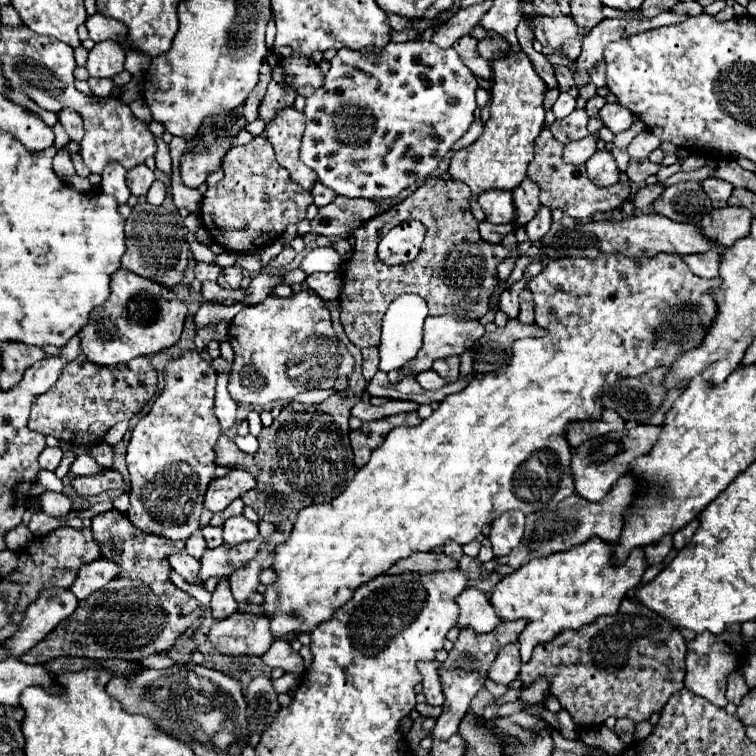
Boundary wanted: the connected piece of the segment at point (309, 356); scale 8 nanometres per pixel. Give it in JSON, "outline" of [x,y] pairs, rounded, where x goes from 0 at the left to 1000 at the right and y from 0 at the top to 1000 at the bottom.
{"outline":[[[405,382],[389,388],[386,393],[354,390],[347,401],[320,409],[304,427],[302,451],[310,462],[310,483],[302,501],[302,517],[310,530],[331,536],[352,536],[368,528],[386,528],[402,515],[415,512],[439,515],[442,504],[452,496],[463,496],[468,485],[468,472],[458,462],[458,456],[444,446],[429,398]]]}

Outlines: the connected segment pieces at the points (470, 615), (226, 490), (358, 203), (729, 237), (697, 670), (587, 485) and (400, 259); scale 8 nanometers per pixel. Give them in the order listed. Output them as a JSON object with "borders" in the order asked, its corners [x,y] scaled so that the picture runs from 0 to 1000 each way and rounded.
{"borders":[[[[624,776],[614,779],[603,790],[603,798],[608,803],[603,829],[608,829],[608,832],[622,829],[630,837],[646,837],[661,824],[661,816],[656,816],[656,808],[648,803],[643,784],[638,784],[632,779],[624,779]]],[[[304,623],[291,634],[280,634],[270,657],[270,671],[280,679],[299,673],[310,660],[339,644],[339,634],[328,623]]],[[[444,261],[439,271],[423,274],[421,284],[410,292],[413,306],[423,311],[463,311],[479,295],[497,287],[503,274],[492,263],[463,263],[463,261]]],[[[958,274],[942,276],[926,295],[929,311],[955,327],[968,327],[971,319],[992,308],[995,282],[984,274]]],[[[958,835],[947,843],[942,843],[942,837],[926,837],[926,840],[921,840],[921,845],[910,848],[905,909],[910,914],[937,925],[947,935],[960,935],[963,933],[963,927],[960,927],[963,893],[966,893],[966,888],[974,888],[984,877],[984,872],[987,872],[987,856],[984,856],[981,837]]],[[[844,562],[839,567],[812,570],[812,573],[802,573],[796,578],[772,583],[767,591],[759,594],[759,602],[754,610],[762,652],[778,663],[794,663],[804,652],[804,647],[817,636],[817,631],[831,623],[831,615],[841,604],[857,599],[857,594],[868,586],[870,575],[873,575],[873,565]]],[[[550,290],[534,292],[513,306],[500,324],[500,340],[511,351],[534,351],[548,345],[561,319],[561,298]]]]}

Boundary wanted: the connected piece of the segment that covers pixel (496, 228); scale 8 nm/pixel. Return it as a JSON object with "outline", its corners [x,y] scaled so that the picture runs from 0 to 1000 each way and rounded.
{"outline":[[[638,292],[632,303],[635,303],[635,313],[640,319],[646,319],[646,321],[661,321],[669,308],[680,306],[680,298],[677,295],[672,295],[672,298],[651,298],[646,292]]]}

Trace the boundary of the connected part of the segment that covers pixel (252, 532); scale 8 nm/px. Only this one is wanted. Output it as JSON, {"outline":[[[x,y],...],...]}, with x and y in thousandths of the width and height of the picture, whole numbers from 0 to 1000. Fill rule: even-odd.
{"outline":[[[323,681],[304,684],[296,692],[296,718],[299,721],[317,721],[323,716],[333,716],[341,710],[341,694],[328,689]]]}

